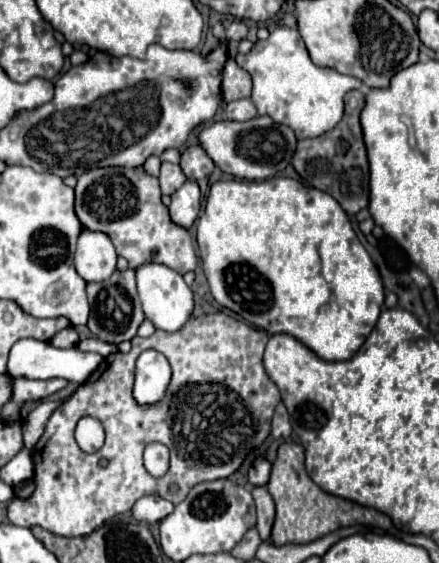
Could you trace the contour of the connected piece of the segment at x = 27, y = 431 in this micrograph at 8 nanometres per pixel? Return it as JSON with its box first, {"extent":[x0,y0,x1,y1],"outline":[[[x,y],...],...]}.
{"extent":[22,400,64,450],"outline":[[[54,400],[54,402],[42,402],[38,404],[26,418],[24,418],[24,424],[22,424],[22,430],[24,430],[24,446],[30,450],[38,438],[44,434],[44,426],[50,418],[50,414],[62,404],[64,400]]]}

